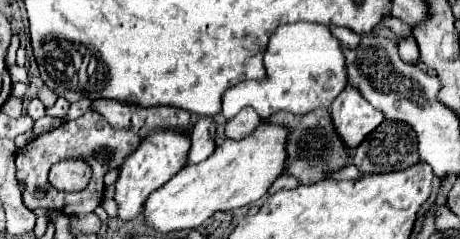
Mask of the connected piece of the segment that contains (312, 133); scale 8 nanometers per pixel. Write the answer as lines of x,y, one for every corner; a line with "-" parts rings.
316,109
316,111
306,113
306,115
294,115
294,113
280,111
280,113
274,113
268,121
278,123
278,125
286,125
292,131
290,141
288,141
288,161
286,161
284,175
298,177
302,185
322,181
326,173
342,169
350,159
344,143
340,141
340,137
334,131
330,113
326,109

